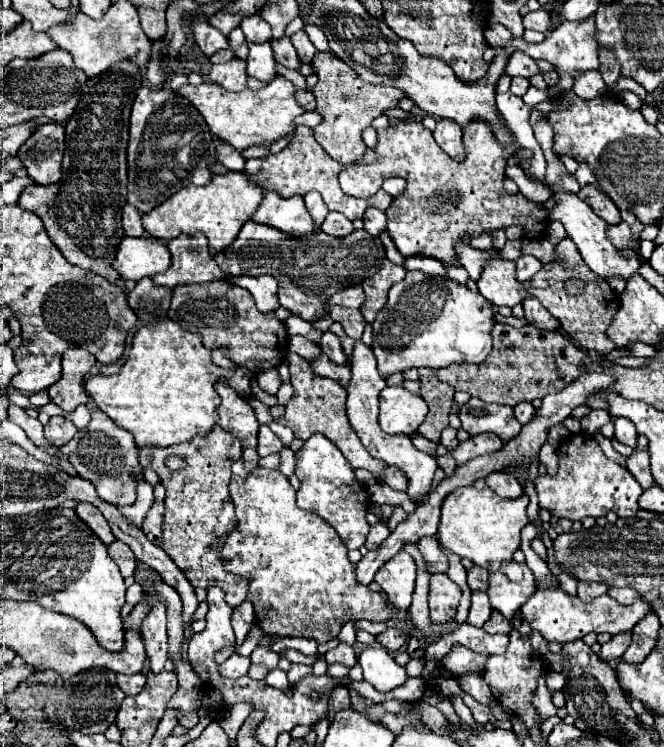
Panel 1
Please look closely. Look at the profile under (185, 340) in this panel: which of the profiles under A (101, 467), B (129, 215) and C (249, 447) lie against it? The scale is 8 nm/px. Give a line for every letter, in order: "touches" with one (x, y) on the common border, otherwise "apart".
A: touches (120, 426)
B: apart
C: touches (219, 395)

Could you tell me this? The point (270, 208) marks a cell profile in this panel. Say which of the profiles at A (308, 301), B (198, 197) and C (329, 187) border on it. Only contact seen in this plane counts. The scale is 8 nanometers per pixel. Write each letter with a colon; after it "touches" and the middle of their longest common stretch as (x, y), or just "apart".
A: touches (282, 230)
B: touches (258, 206)
C: touches (281, 195)

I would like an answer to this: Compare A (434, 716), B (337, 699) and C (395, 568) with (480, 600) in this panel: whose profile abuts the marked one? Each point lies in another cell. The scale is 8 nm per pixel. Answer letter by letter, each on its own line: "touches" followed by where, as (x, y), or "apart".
A: apart
B: apart
C: apart

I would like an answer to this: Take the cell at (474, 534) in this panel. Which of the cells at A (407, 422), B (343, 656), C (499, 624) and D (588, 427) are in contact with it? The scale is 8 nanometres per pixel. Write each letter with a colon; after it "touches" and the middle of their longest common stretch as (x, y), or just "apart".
A: apart
B: apart
C: apart
D: apart

